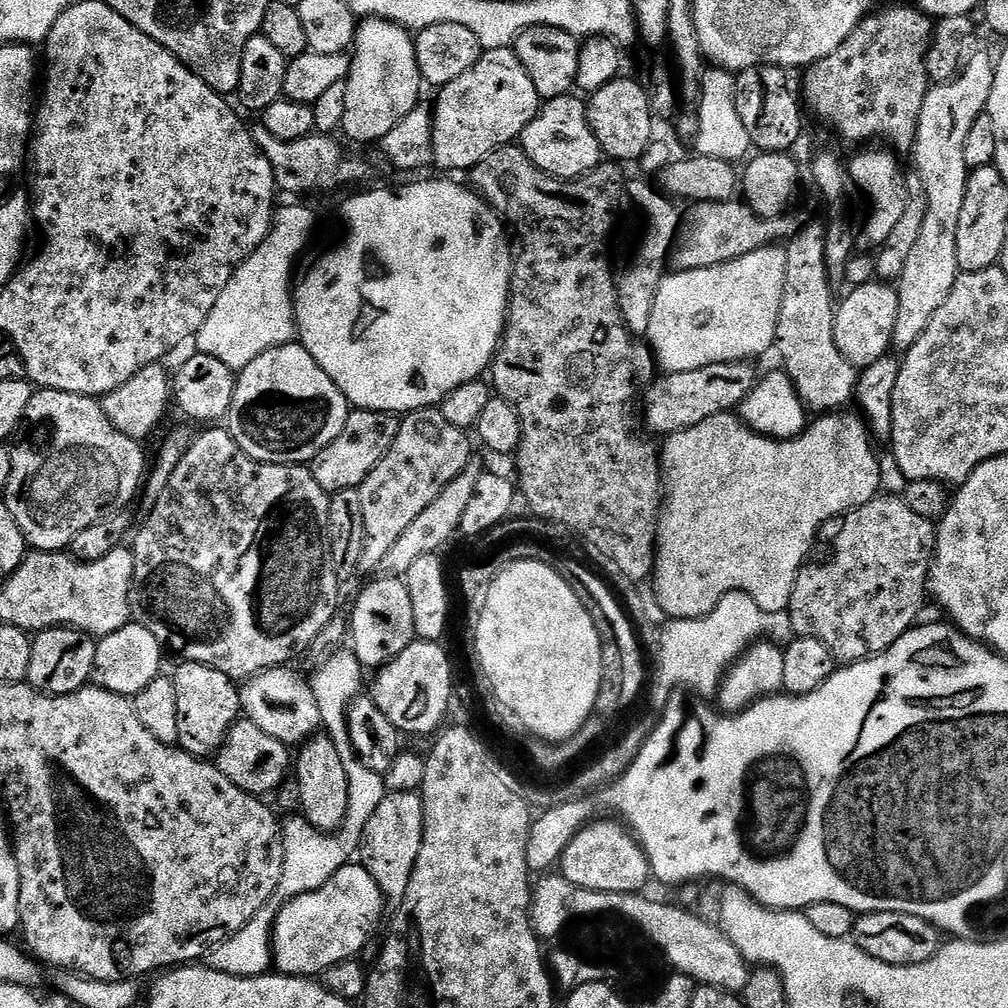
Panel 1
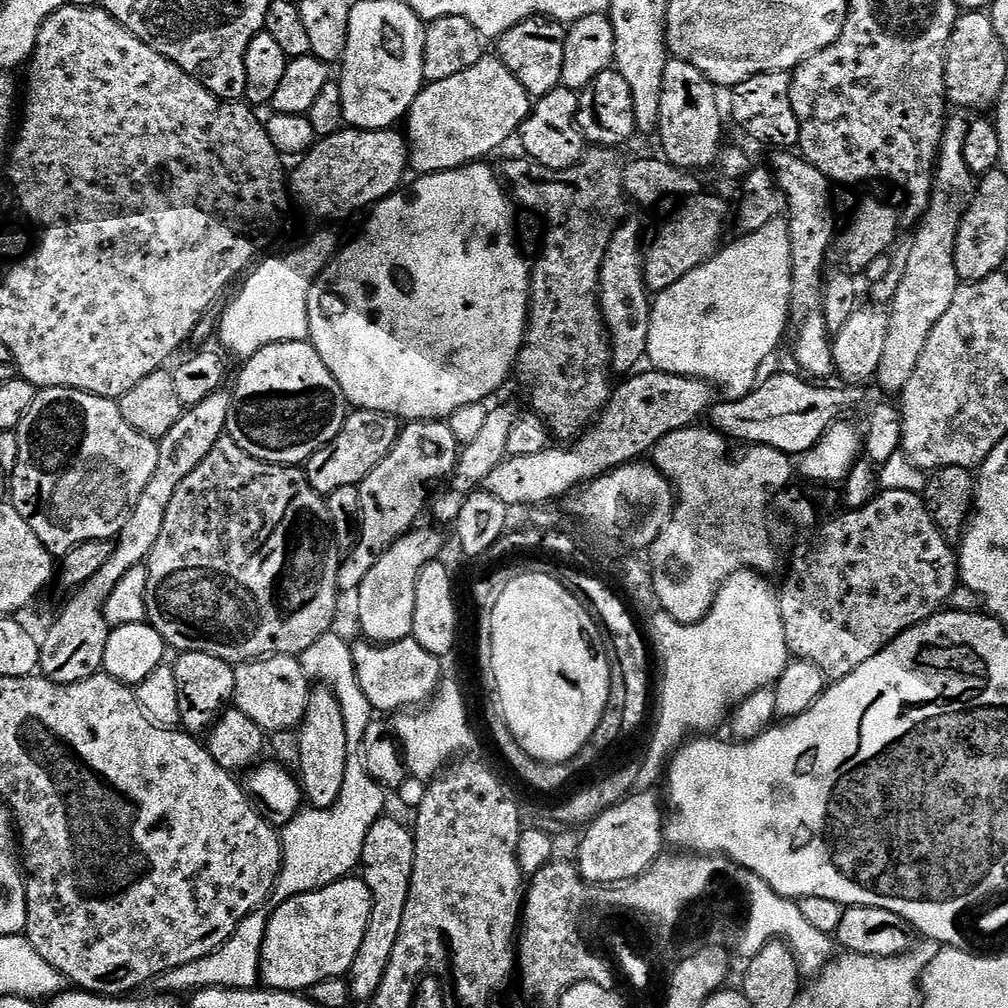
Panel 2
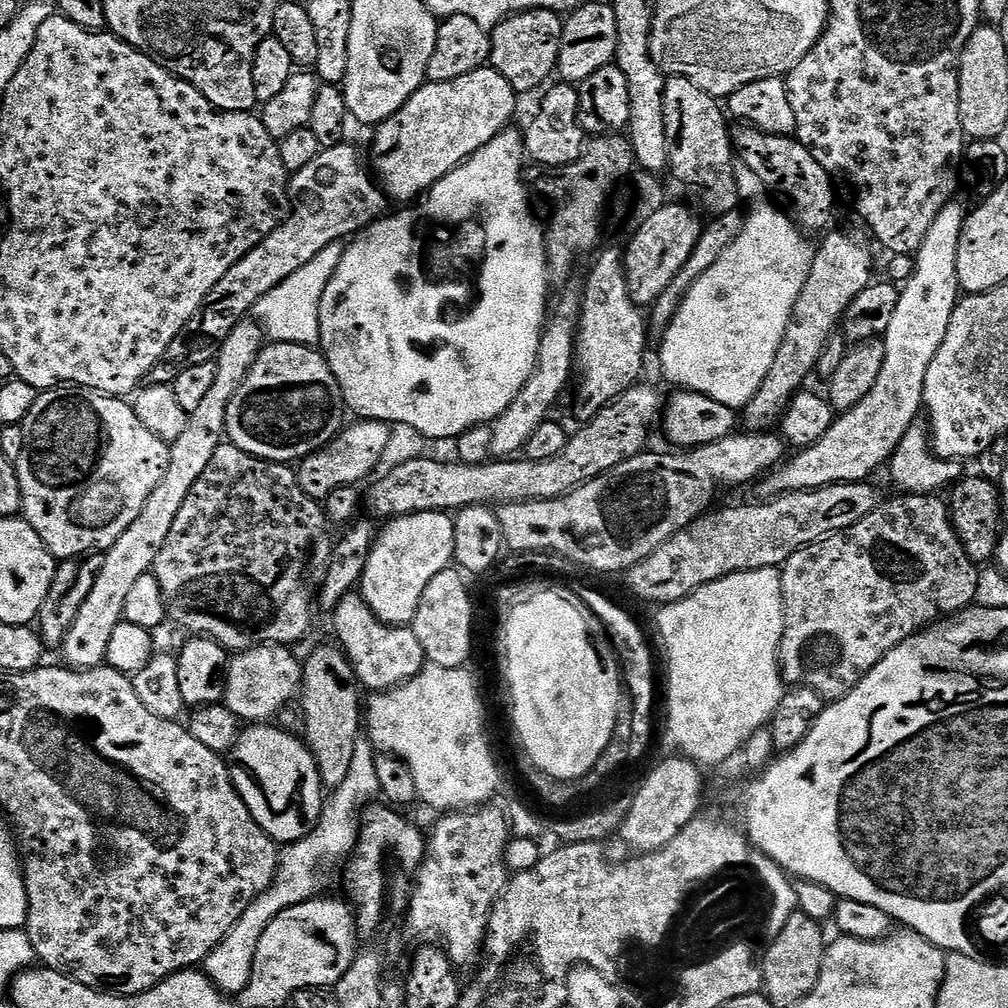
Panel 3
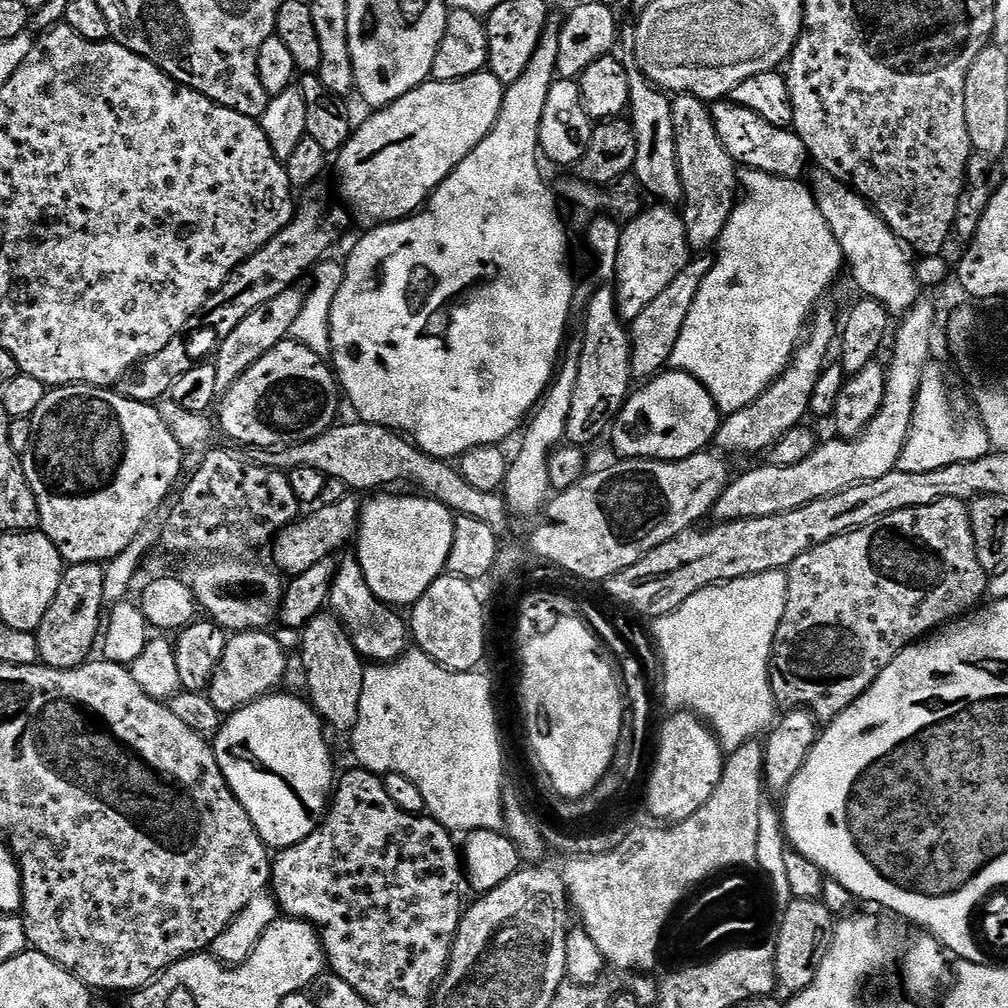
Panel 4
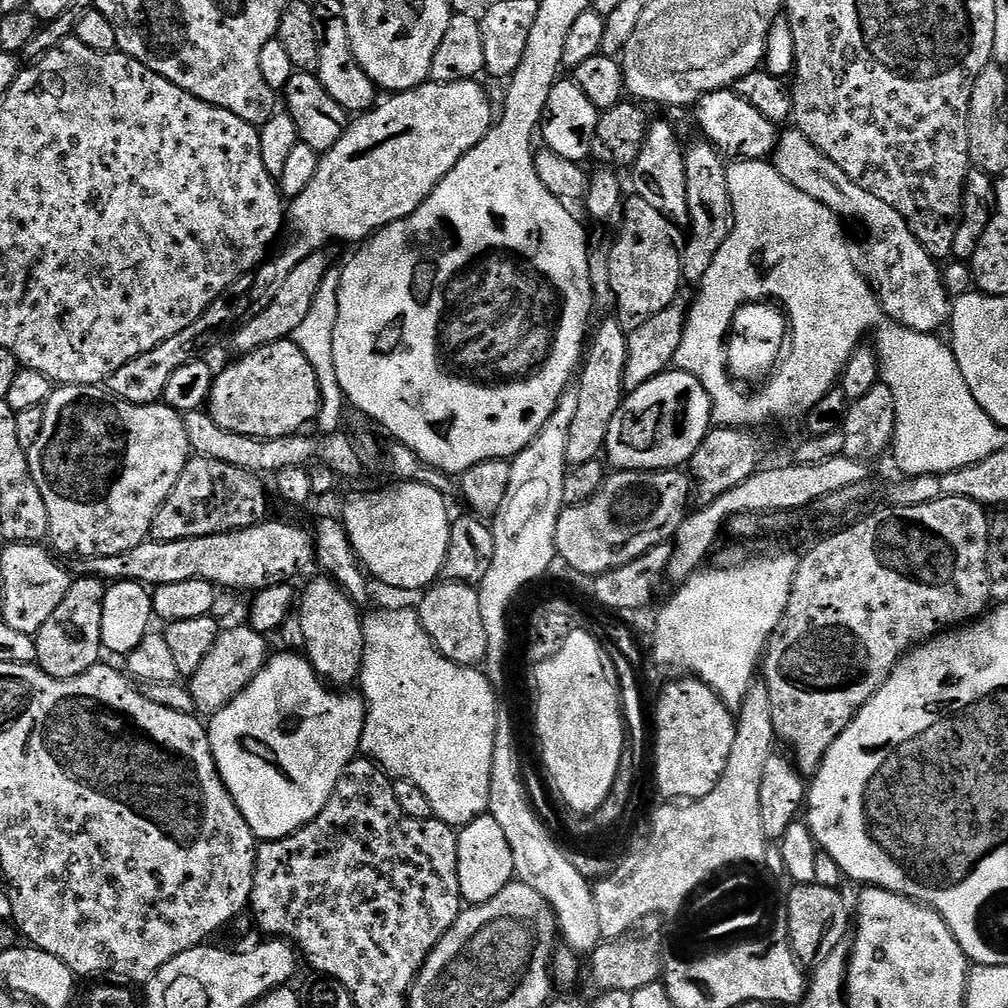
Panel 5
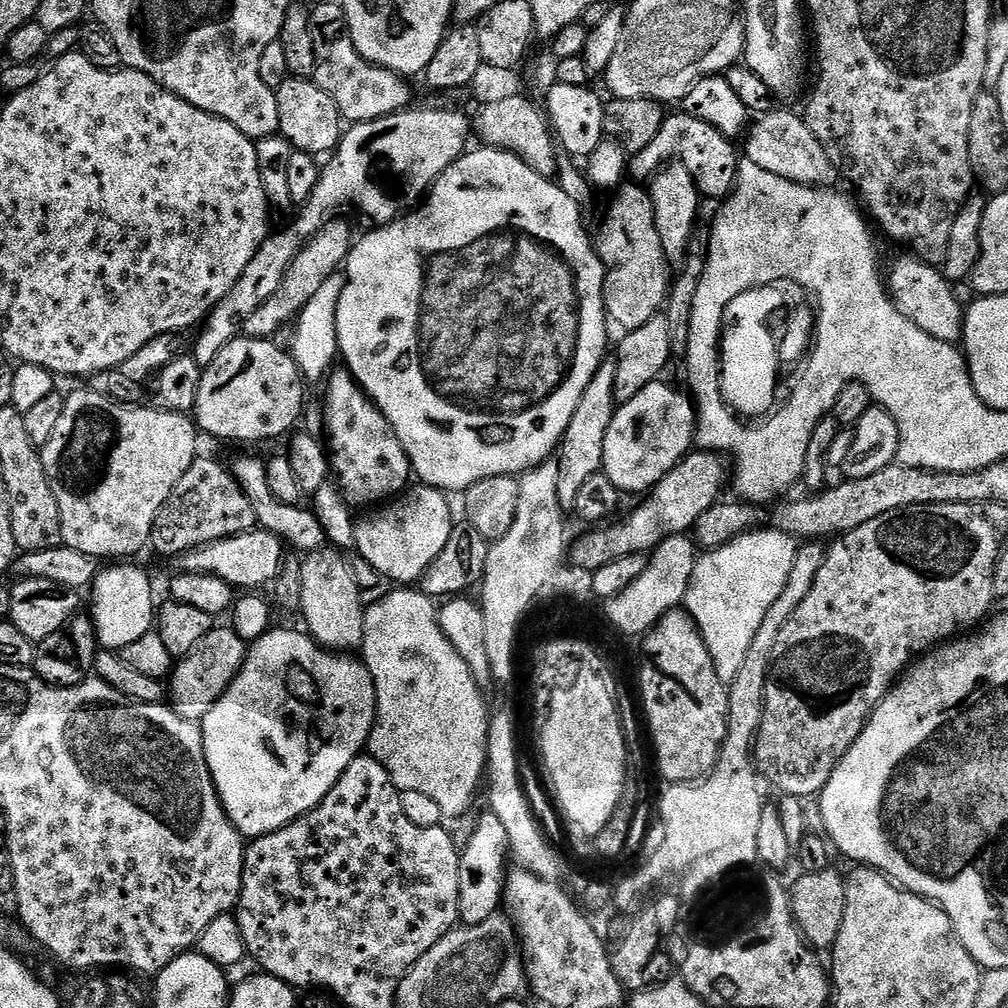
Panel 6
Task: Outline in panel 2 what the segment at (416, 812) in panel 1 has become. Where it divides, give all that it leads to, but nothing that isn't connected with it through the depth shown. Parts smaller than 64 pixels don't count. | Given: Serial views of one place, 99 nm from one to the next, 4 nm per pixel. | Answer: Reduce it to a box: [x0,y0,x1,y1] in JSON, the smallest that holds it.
[346,814,415,1001]

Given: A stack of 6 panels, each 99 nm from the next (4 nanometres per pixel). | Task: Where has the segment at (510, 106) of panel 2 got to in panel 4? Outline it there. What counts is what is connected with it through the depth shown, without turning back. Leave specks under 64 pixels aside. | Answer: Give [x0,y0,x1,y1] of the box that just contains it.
[334,70,505,226]

